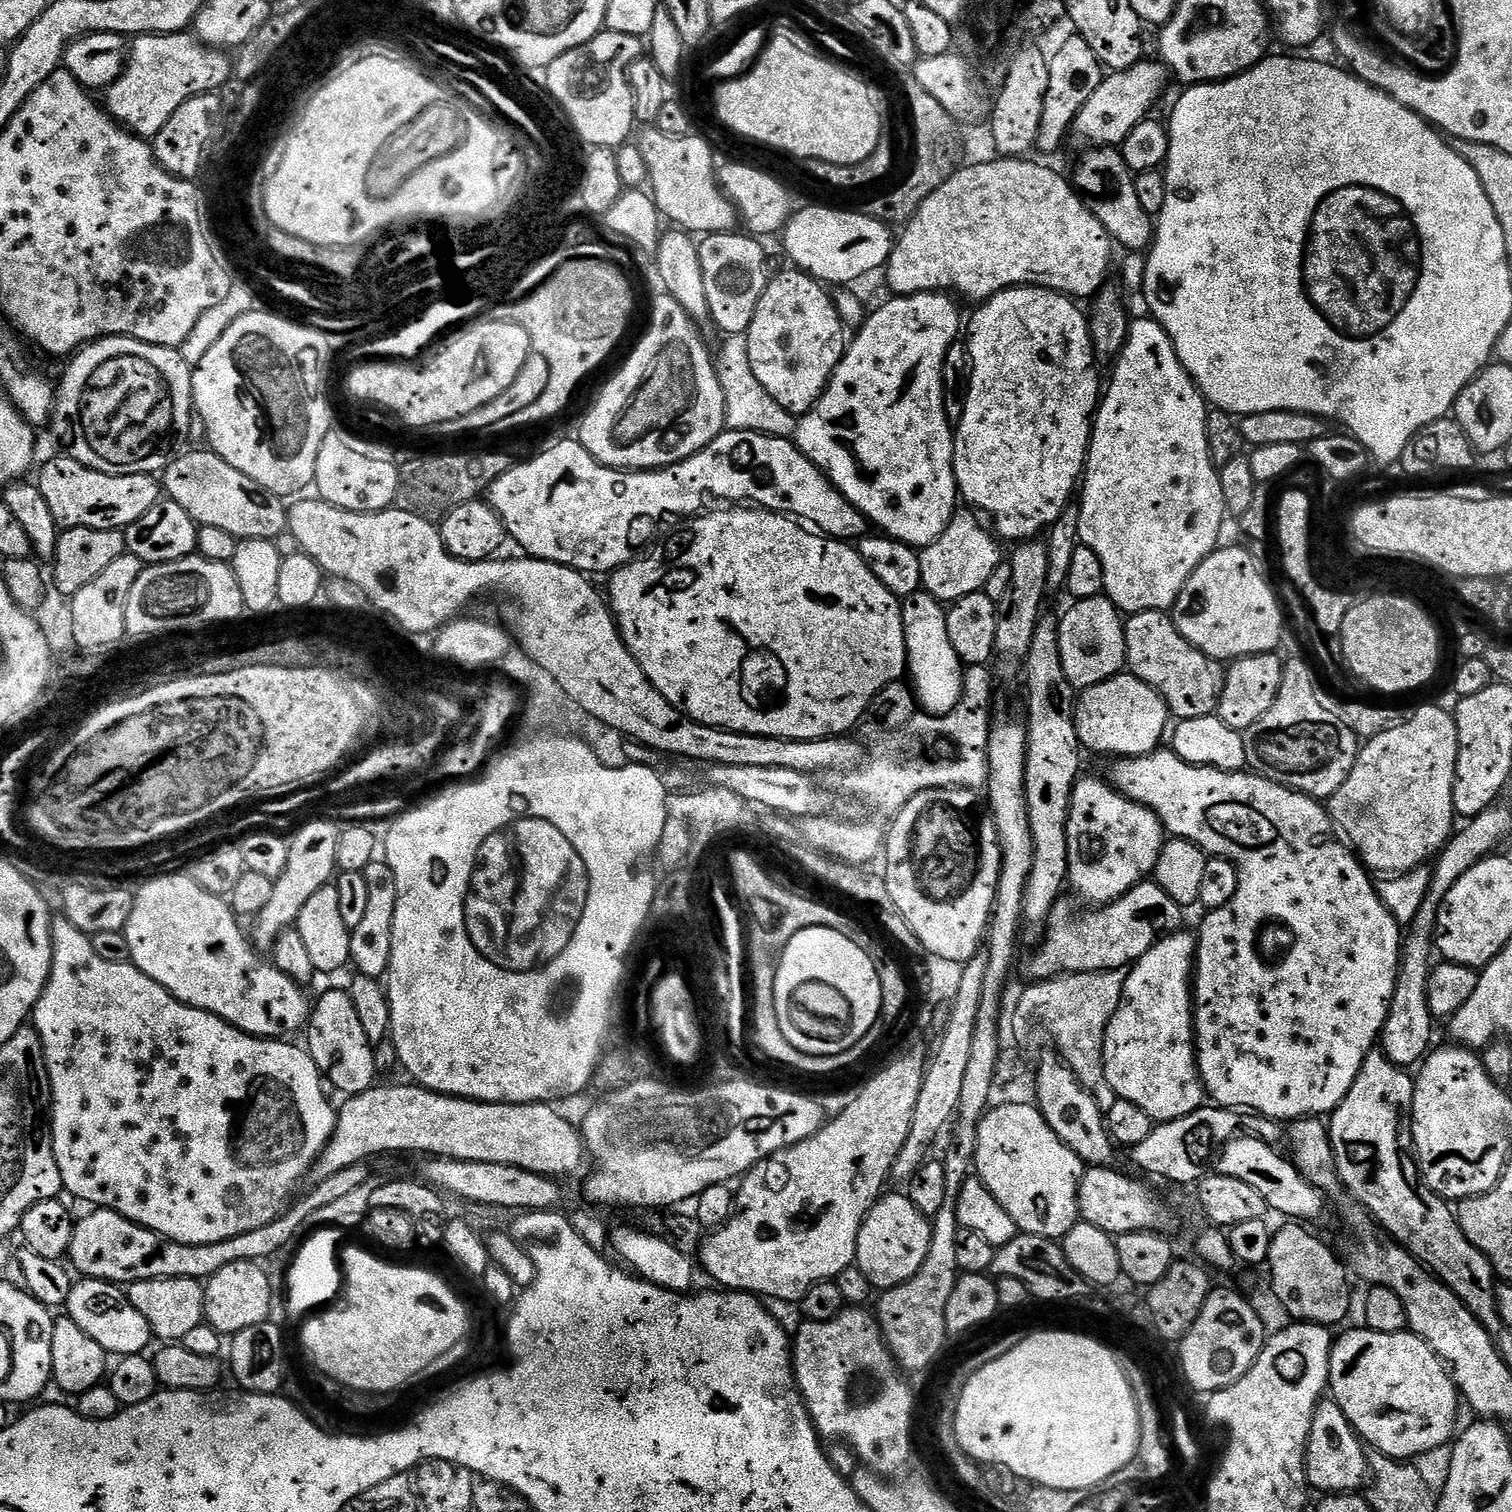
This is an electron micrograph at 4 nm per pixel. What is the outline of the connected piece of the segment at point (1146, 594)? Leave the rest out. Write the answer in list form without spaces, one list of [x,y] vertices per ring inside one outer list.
[[[1145,318],[1145,320],[1133,319],[1128,325],[1128,341],[1124,343],[1124,348],[1120,351],[1119,356],[1114,361],[1116,373],[1112,376],[1112,381],[1107,381],[1106,391],[1103,393],[1102,399],[1096,409],[1094,423],[1092,426],[1092,440],[1088,444],[1088,462],[1084,466],[1084,475],[1082,477],[1082,492],[1084,488],[1084,497],[1078,500],[1078,507],[1080,510],[1080,539],[1079,543],[1085,544],[1090,550],[1094,550],[1094,554],[1098,554],[1098,562],[1102,562],[1102,574],[1104,575],[1104,591],[1103,595],[1107,596],[1121,613],[1135,614],[1138,612],[1163,612],[1171,609],[1172,605],[1176,603],[1178,594],[1182,594],[1182,590],[1186,586],[1186,582],[1190,578],[1190,574],[1194,574],[1194,570],[1198,570],[1198,566],[1202,563],[1211,552],[1216,551],[1218,545],[1221,543],[1220,531],[1224,528],[1224,520],[1226,521],[1226,513],[1224,511],[1224,499],[1222,498],[1222,482],[1220,481],[1220,473],[1215,464],[1212,462],[1212,455],[1210,454],[1210,446],[1206,438],[1206,418],[1210,411],[1210,405],[1205,400],[1204,395],[1200,393],[1196,383],[1190,378],[1190,374],[1182,366],[1182,362],[1178,358],[1178,354],[1174,350],[1174,342],[1170,342],[1170,334],[1166,334],[1166,330],[1162,325],[1154,319]]]

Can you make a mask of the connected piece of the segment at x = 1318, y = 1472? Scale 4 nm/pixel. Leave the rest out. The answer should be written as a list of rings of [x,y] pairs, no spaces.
[[[1325,1398],[1316,1405],[1312,1432],[1308,1435],[1308,1483],[1320,1494],[1352,1494],[1365,1487],[1368,1480],[1365,1445],[1352,1429],[1352,1423],[1342,1414],[1335,1400]]]

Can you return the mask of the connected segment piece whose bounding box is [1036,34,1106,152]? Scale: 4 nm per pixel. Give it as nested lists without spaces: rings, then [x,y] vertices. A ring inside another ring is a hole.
[[[1072,34],[1069,40],[1060,44],[1056,53],[1051,53],[1048,61],[1050,66],[1050,86],[1046,89],[1046,102],[1043,103],[1042,126],[1038,126],[1036,148],[1044,152],[1056,152],[1064,144],[1068,132],[1073,131],[1076,116],[1086,106],[1094,90],[1105,80],[1106,69],[1100,63],[1094,50],[1090,50],[1083,35]]]

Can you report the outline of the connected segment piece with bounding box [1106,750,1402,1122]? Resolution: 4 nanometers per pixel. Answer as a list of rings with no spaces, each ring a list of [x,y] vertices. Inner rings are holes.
[[[1157,750],[1148,756],[1130,756],[1116,758],[1111,761],[1112,769],[1106,773],[1116,791],[1130,798],[1135,804],[1148,808],[1159,818],[1169,837],[1177,840],[1189,840],[1196,844],[1209,857],[1218,860],[1229,860],[1236,868],[1238,890],[1230,902],[1221,908],[1213,908],[1207,913],[1204,925],[1198,931],[1196,941],[1196,963],[1194,965],[1194,1043],[1196,1046],[1196,1063],[1200,1069],[1200,1078],[1207,1095],[1212,1096],[1222,1108],[1247,1110],[1252,1114],[1267,1116],[1277,1122],[1295,1122],[1301,1118],[1324,1118],[1335,1112],[1350,1086],[1354,1086],[1354,1078],[1358,1078],[1362,1062],[1373,1051],[1379,1041],[1388,1011],[1394,998],[1396,979],[1400,977],[1400,958],[1402,955],[1402,925],[1386,910],[1380,901],[1380,894],[1373,877],[1367,868],[1356,859],[1355,855],[1343,843],[1332,841],[1334,825],[1328,815],[1328,809],[1319,800],[1292,788],[1283,788],[1280,784],[1270,782],[1264,776],[1258,776],[1248,770],[1239,772],[1223,772],[1217,768],[1198,768],[1181,760],[1171,750]],[[1267,924],[1288,924],[1288,928],[1296,928],[1296,948],[1292,948],[1292,956],[1284,960],[1284,966],[1277,964],[1268,968],[1256,960],[1256,936],[1261,926]]]

